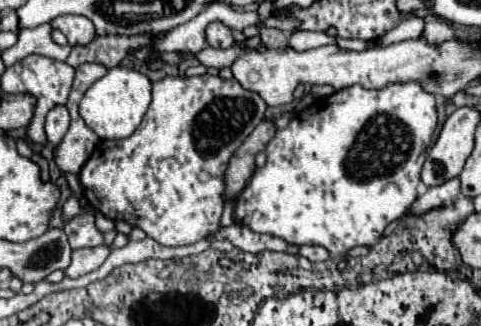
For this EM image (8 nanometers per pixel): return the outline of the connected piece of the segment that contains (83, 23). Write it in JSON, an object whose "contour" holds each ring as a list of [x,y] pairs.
{"contour":[[[60,16],[54,18],[50,24],[68,38],[70,46],[78,46],[78,44],[84,46],[96,38],[94,24],[84,16]]]}

